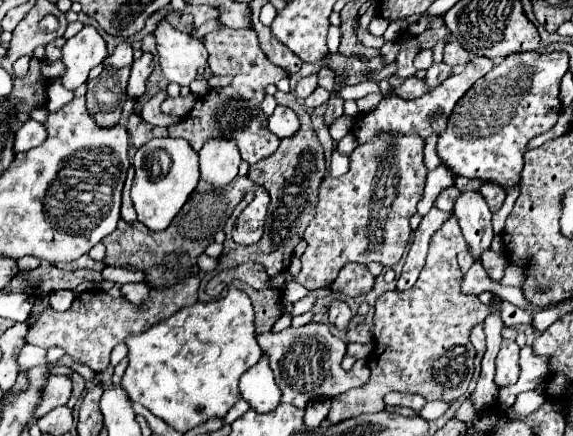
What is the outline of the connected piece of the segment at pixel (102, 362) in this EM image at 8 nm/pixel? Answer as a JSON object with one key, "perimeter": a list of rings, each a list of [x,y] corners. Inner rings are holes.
{"perimeter":[[[188,277],[166,291],[152,291],[150,297],[156,301],[146,301],[144,305],[132,305],[126,299],[112,299],[106,291],[86,291],[78,297],[78,303],[72,303],[68,311],[54,311],[50,305],[38,313],[38,317],[30,323],[26,341],[38,347],[62,347],[76,363],[92,367],[96,373],[102,373],[110,365],[110,351],[126,341],[132,335],[148,331],[152,325],[168,319],[178,309],[194,305],[198,301],[198,285],[200,277]]]}

